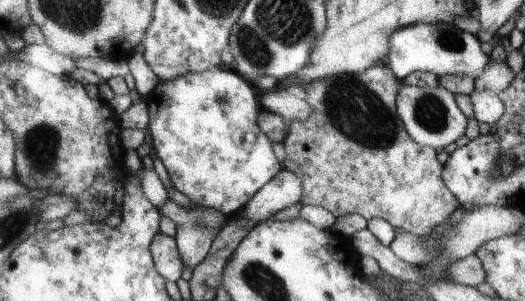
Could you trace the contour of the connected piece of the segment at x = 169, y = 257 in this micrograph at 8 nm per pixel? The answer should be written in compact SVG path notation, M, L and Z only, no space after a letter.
M159 233L151 244L151 251L158 272L167 281L178 282L182 278L185 264L175 237Z

